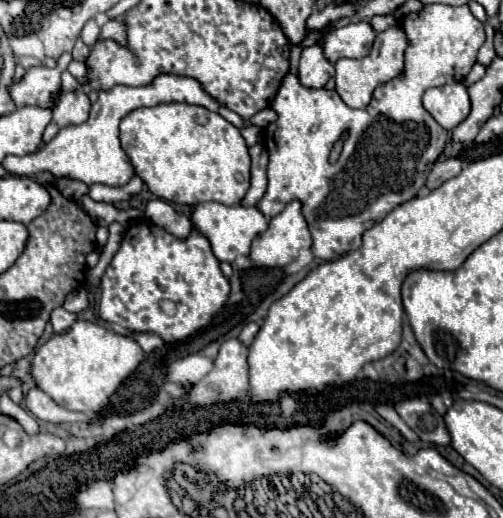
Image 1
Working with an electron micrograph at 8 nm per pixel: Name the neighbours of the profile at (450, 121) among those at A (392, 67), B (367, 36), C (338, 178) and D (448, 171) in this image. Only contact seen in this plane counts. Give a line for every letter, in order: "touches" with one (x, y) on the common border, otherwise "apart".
A: apart
B: apart
C: touches (428, 111)
D: apart

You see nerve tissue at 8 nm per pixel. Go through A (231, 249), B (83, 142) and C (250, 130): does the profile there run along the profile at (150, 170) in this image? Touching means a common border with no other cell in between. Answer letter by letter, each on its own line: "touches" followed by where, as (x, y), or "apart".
A: touches (219, 203)
B: touches (166, 103)
C: touches (243, 138)

